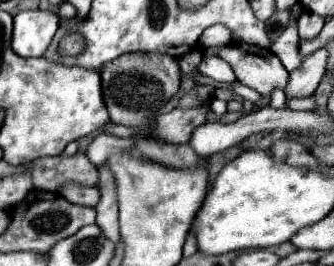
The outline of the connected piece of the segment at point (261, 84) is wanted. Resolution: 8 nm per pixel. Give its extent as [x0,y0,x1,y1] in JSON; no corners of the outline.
[215,43,289,95]

